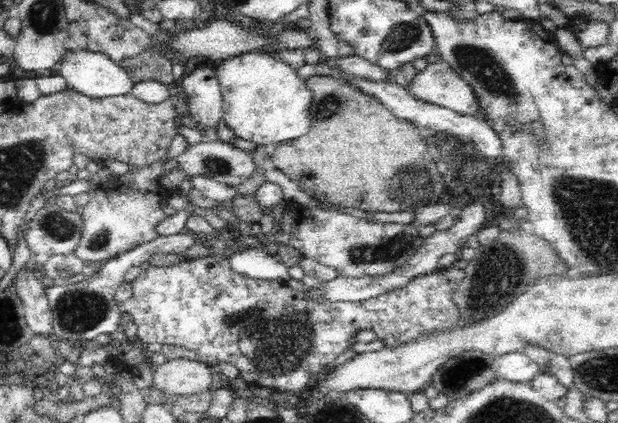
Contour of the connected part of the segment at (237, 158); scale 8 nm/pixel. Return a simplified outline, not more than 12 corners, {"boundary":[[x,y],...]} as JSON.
{"boundary":[[204,139],[177,160],[188,176],[242,184],[257,168],[250,152]]}

